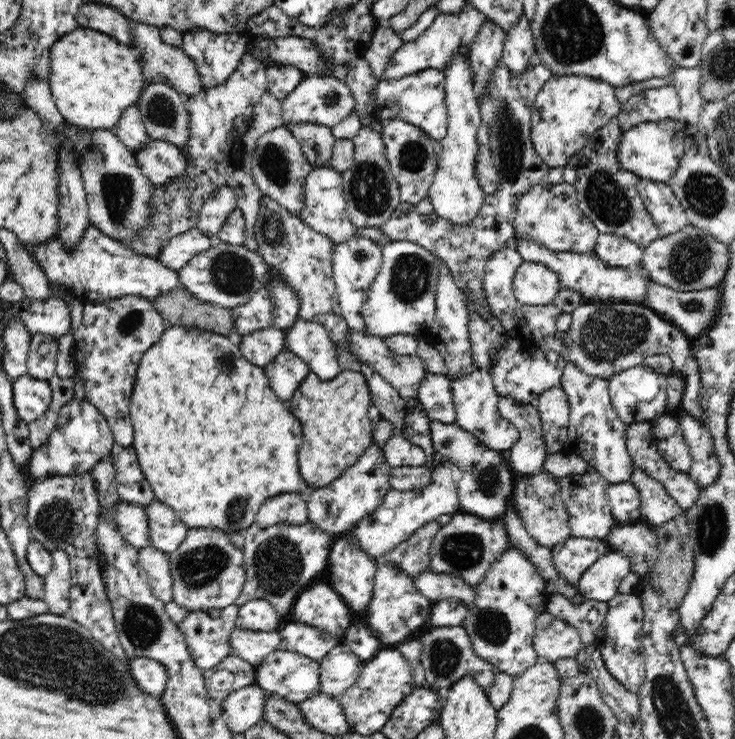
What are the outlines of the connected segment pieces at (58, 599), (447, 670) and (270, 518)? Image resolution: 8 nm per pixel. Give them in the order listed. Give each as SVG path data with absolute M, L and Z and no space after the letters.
M62 550L53 551L51 554L53 567L43 577L43 597L41 599L49 606L49 612L55 615L63 615L70 608L70 559Z
M460 626L432 628L420 636L422 643L421 663L425 672L426 683L434 687L448 690L459 678L470 675L483 689L488 688L496 678L499 669L492 663L478 657L472 648L466 629Z
M308 491L283 492L267 498L260 506L255 522L260 529L268 528L274 523L304 524L309 521L306 504L308 495Z

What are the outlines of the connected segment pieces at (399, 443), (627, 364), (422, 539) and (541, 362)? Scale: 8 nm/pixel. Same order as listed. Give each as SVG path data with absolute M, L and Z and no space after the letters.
M394 432L386 441L383 453L385 462L390 468L429 464L425 450L412 441L406 440L401 432Z
M584 303L572 312L572 322L563 344L570 350L570 360L593 377L610 380L616 373L642 365L646 357L667 354L673 364L673 373L683 376L685 387L678 404L677 416L688 416L705 422L702 409L702 381L698 361L691 350L691 342L673 323L664 320L644 305L614 303Z
M437 520L427 522L418 528L410 538L400 542L392 552L382 558L383 562L404 569L408 576L414 577L430 569L432 539L441 529L442 524Z
M510 340L498 350L498 356L488 370L499 396L513 398L520 404L538 404L538 397L542 391L559 386L564 367L568 360L564 360L556 352L544 352L520 341Z

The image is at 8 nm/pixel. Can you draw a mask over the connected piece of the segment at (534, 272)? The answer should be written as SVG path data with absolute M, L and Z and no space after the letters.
M523 262L513 279L515 298L525 306L552 304L561 288L558 274L538 262Z

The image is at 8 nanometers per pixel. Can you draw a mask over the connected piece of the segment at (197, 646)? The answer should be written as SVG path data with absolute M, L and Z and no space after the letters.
M234 604L223 608L218 618L210 617L206 611L188 612L178 624L196 667L208 670L234 654L230 636L237 627L238 611Z

